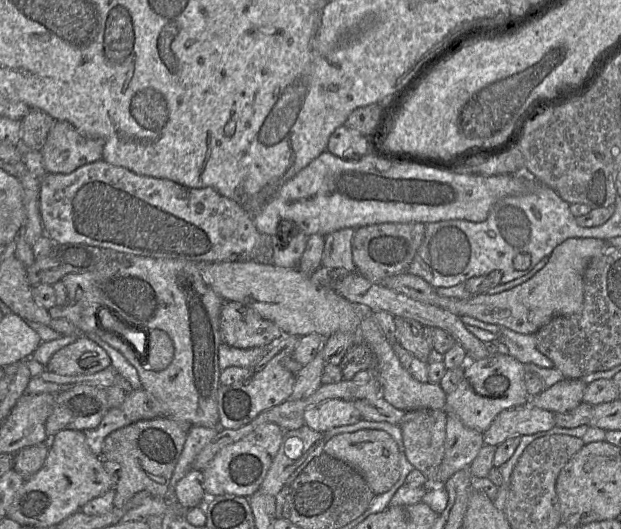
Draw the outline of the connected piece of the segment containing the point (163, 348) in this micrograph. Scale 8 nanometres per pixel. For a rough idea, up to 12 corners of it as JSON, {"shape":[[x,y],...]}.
{"shape":[[163,330],[139,332],[145,336],[148,349],[147,370],[164,370],[172,361],[172,340]]}

